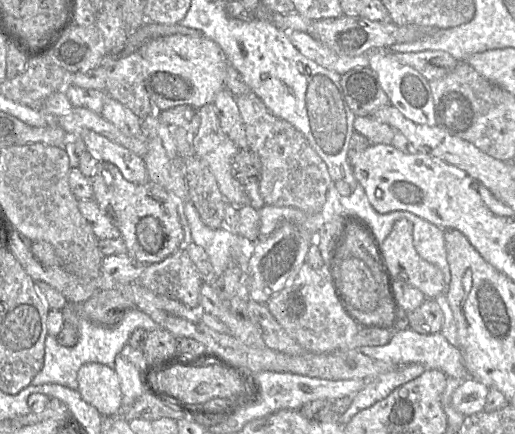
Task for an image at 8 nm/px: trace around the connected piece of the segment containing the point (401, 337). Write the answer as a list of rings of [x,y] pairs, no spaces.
[[[408,328],[403,331],[394,331],[391,340],[383,346],[364,346],[356,349],[375,360],[391,362],[395,365],[422,364],[427,369],[437,369],[447,376],[447,382],[441,394],[442,409],[446,409],[449,400],[456,387],[459,387],[463,379],[469,377],[465,368],[461,351],[458,347],[452,346],[439,332],[430,335],[419,334]]]

